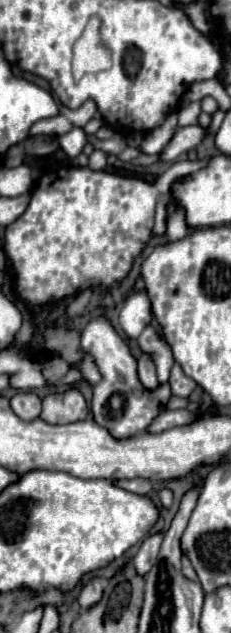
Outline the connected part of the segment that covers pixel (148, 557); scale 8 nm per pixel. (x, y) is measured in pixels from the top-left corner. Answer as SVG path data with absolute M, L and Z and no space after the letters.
M159 533L159 535L151 535L149 539L145 539L145 541L143 541L143 545L141 545L139 553L137 553L137 555L135 555L135 559L133 559L133 565L135 565L137 575L145 577L145 575L151 571L153 563L157 561L157 555L159 555L161 539L163 539L163 533Z

